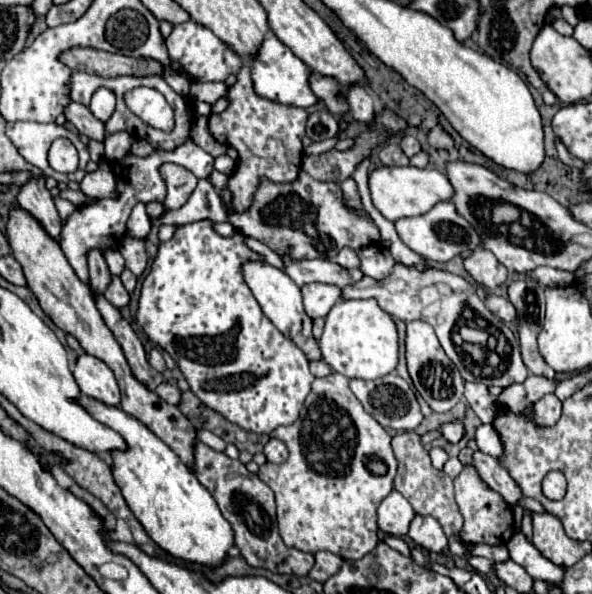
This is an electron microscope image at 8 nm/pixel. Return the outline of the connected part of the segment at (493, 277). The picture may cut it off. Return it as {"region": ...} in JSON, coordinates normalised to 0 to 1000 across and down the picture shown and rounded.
{"region":[[[819,418],[785,434],[785,455],[802,475],[819,481],[823,488],[836,488],[856,471],[856,451]]]}

